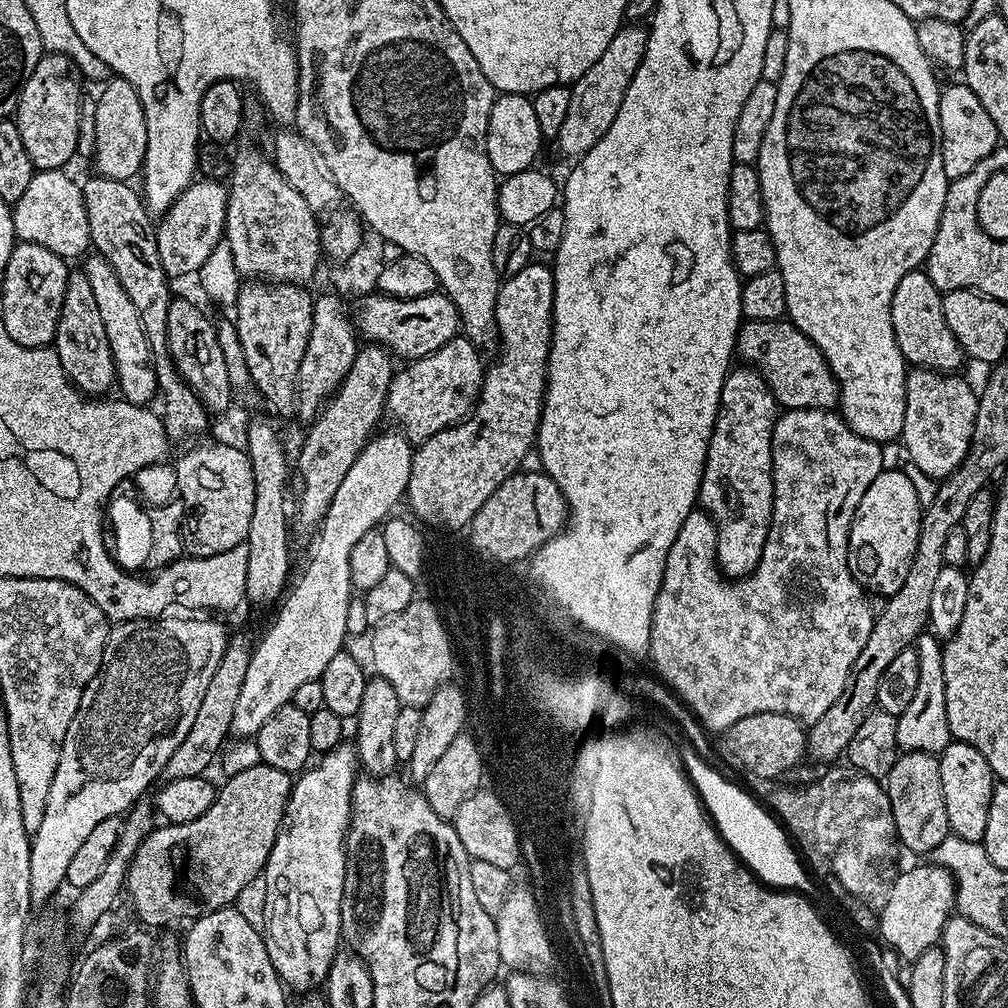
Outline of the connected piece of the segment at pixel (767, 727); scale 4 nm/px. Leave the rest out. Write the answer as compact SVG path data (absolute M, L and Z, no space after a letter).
M750 714L746 718L738 718L734 726L724 729L719 737L720 744L724 747L724 756L736 768L741 768L744 772L749 772L749 777L757 780L776 780L783 772L788 772L801 759L806 756L806 728L799 720L786 714Z

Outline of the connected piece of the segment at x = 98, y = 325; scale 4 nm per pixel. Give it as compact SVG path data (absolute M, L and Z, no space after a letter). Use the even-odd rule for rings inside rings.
M82 270L69 271L66 282L66 298L62 298L62 314L58 322L58 330L54 347L58 354L58 362L62 362L62 370L68 381L85 397L100 398L113 391L116 382L116 367L110 350L110 342L106 338L106 326L102 326L102 314L98 314L98 302L94 298L94 286L90 286L90 278Z

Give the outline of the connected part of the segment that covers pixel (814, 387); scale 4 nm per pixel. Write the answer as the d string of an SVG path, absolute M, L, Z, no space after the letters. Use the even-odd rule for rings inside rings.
M787 319L758 322L744 320L736 336L736 352L745 365L756 369L781 409L835 409L840 403L840 383L834 378L822 350Z

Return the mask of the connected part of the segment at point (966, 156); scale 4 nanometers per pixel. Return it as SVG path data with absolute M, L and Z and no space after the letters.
M963 82L952 84L941 91L938 118L942 142L942 170L946 170L946 178L950 182L970 174L970 170L974 170L974 166L978 166L978 162L982 162L982 158L989 156L1000 144L1000 135L990 114L986 114L982 102L974 98L974 90L970 90Z

